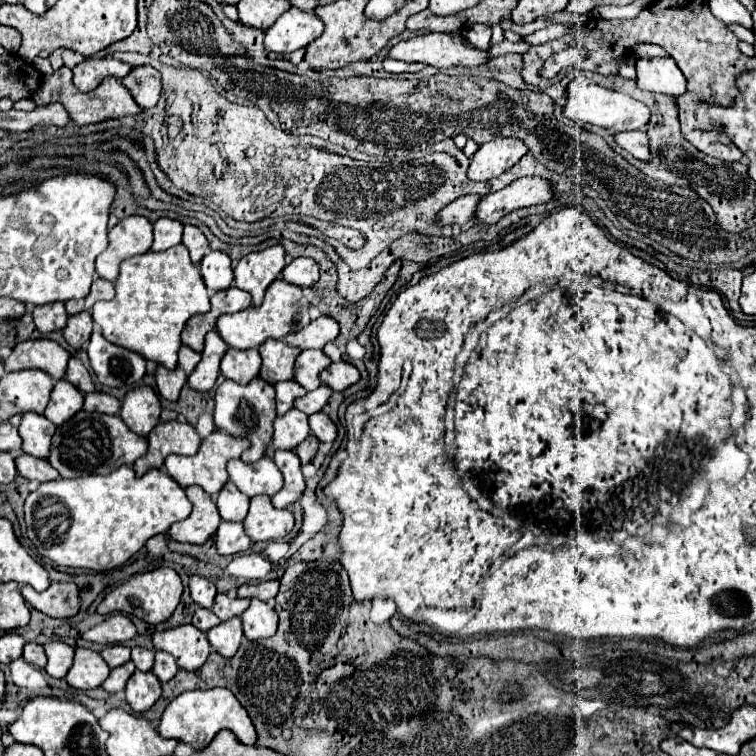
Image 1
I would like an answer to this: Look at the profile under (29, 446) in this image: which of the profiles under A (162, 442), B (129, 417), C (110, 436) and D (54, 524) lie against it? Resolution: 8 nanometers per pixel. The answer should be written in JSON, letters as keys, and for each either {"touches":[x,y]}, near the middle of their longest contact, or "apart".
{"A":"apart","B":"apart","C":{"touches":[50,442]},"D":"apart"}

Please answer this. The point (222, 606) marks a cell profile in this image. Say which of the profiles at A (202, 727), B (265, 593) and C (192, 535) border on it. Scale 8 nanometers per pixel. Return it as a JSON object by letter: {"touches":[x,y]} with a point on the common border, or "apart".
{"A":"apart","B":{"touches":[243,597]},"C":"apart"}

